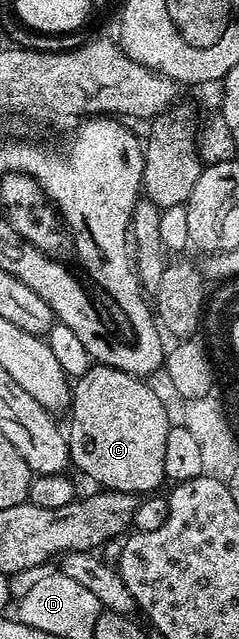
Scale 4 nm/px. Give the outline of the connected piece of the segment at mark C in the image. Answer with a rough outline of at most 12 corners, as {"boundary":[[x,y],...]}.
{"boundary":[[93,364],[72,385],[71,464],[99,488],[165,484],[166,408]]}

